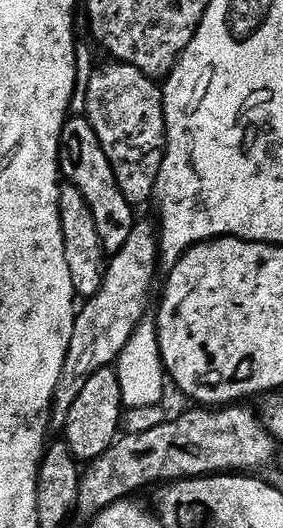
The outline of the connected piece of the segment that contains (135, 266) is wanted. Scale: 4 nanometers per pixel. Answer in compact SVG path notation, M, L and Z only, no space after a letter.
M138 219L131 230L131 238L123 242L123 250L112 253L105 277L94 296L80 305L75 318L75 330L71 334L71 346L63 362L63 374L59 374L59 386L53 395L51 428L54 433L64 433L67 414L75 404L75 398L87 386L87 378L95 370L116 365L123 346L135 334L142 320L146 319L149 295L153 292L153 279L159 269L159 232L149 220Z

